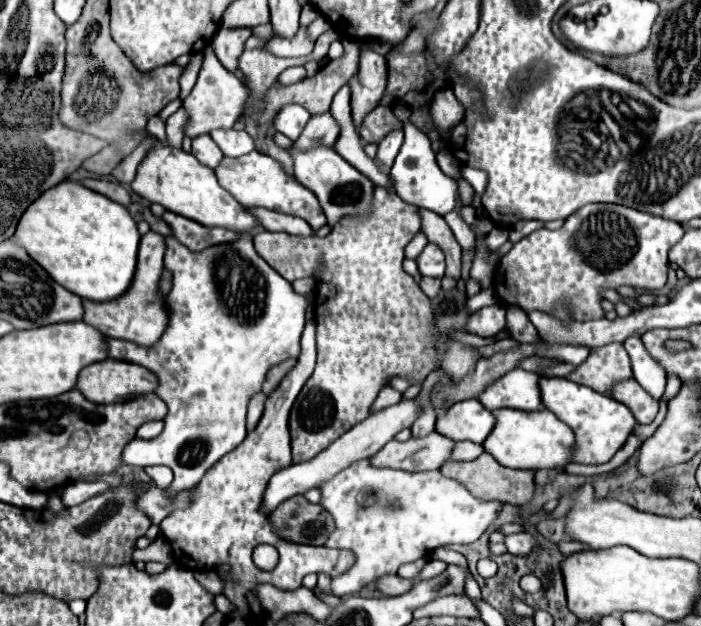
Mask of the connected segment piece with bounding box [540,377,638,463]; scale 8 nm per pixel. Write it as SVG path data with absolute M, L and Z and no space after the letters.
M542 377L540 391L544 393L544 407L550 409L558 419L572 427L576 435L576 453L574 463L606 463L614 457L618 449L624 447L628 437L634 433L638 421L634 419L632 411L606 395L592 391L586 385L572 383L568 379L558 377Z

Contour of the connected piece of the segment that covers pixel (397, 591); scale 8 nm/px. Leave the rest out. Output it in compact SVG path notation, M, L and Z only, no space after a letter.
M382 575L380 579L376 579L374 585L384 595L402 595L402 593L410 591L412 581L410 579L402 579L400 575Z

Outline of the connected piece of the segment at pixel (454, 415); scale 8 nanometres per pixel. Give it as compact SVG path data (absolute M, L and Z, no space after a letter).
M464 399L452 405L452 411L448 411L448 415L444 415L444 419L438 417L436 421L436 429L450 437L452 441L474 441L474 443L484 443L484 439L492 433L496 425L496 417L492 415L492 411L488 411L478 399Z

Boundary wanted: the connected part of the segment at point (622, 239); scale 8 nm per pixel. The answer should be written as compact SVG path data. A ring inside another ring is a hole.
M588 203L574 211L560 229L540 229L520 239L500 261L498 271L494 271L494 291L498 299L506 305L520 305L524 311L550 311L556 301L568 299L572 303L572 317L576 321L590 321L604 317L600 307L600 289L616 289L620 285L638 289L662 289L668 271L668 251L682 239L684 227L676 221L664 217L654 217L638 209L610 203Z

